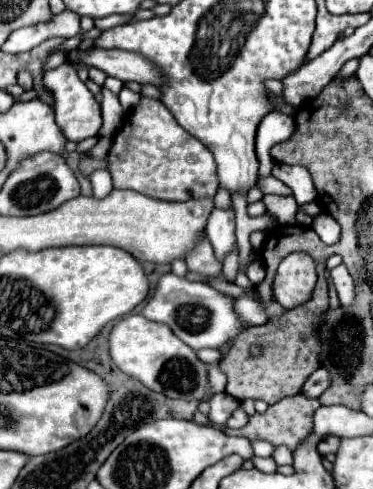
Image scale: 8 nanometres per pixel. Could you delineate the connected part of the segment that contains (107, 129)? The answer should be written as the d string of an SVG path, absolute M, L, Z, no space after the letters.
M102 86L102 92L100 92L100 106L102 106L102 128L100 128L100 136L104 138L112 138L116 134L116 130L122 126L122 120L124 120L124 110L120 106L120 100L116 94L108 92L104 86Z

